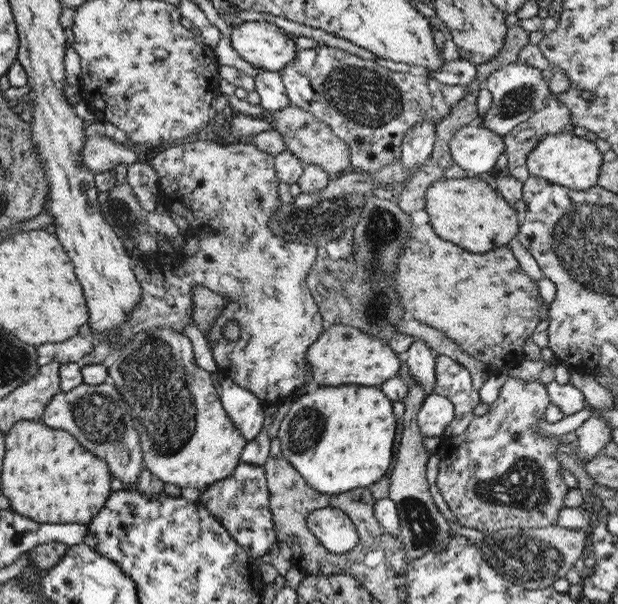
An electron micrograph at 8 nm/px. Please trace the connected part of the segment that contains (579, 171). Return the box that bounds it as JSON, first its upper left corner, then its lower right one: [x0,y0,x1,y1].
[524,133,602,191]

